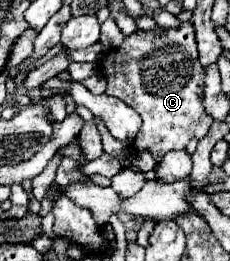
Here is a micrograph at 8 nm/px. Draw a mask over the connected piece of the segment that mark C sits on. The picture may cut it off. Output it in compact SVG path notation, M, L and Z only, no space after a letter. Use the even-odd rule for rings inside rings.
M183 22L181 28L163 30L161 34L139 30L127 36L123 44L111 50L101 62L101 72L107 78L105 94L121 98L143 120L133 146L137 150L149 150L157 162L161 162L165 152L185 148L191 138L203 138L213 124L201 102L205 70L195 58L193 26L191 22ZM131 58L139 58L139 62L131 66Z

